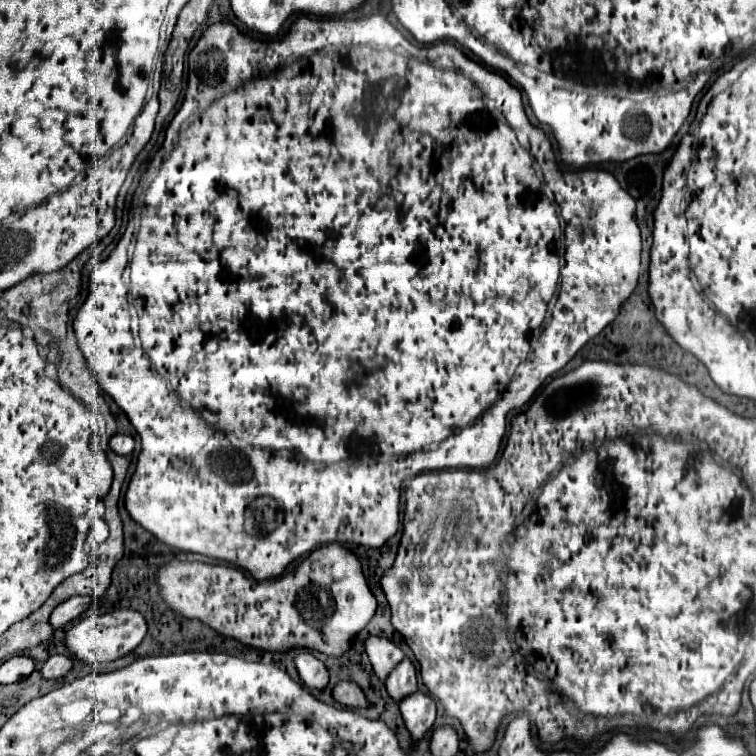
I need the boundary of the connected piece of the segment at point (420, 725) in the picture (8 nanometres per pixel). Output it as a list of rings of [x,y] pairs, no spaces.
[[[414,693],[400,701],[400,713],[406,723],[406,729],[410,731],[412,739],[422,739],[426,731],[432,729],[436,719],[436,703],[432,697],[424,693]]]

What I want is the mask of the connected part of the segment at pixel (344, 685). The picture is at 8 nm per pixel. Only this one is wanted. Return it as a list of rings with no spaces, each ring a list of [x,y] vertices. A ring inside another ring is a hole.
[[[340,681],[334,691],[332,691],[334,699],[346,707],[354,707],[354,709],[366,709],[368,707],[368,701],[362,693],[362,689],[352,683],[352,681]]]

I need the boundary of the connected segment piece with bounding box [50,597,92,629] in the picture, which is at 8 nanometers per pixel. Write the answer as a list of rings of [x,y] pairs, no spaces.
[[[70,597],[68,601],[60,603],[60,605],[52,611],[52,615],[50,615],[52,627],[58,629],[58,627],[70,623],[72,619],[80,617],[90,605],[92,605],[92,597]]]

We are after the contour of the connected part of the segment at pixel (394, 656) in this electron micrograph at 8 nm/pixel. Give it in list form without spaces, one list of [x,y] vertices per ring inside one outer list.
[[[370,637],[366,641],[366,653],[370,657],[372,669],[380,681],[386,681],[390,671],[404,659],[404,653],[384,637]]]

